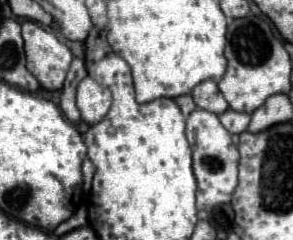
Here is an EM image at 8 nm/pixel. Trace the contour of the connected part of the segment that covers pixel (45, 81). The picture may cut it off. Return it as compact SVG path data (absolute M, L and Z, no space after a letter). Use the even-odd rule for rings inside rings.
M25 20L21 26L27 70L39 80L45 90L61 90L73 58L71 50L63 42L59 42L57 36L43 30L37 22Z

